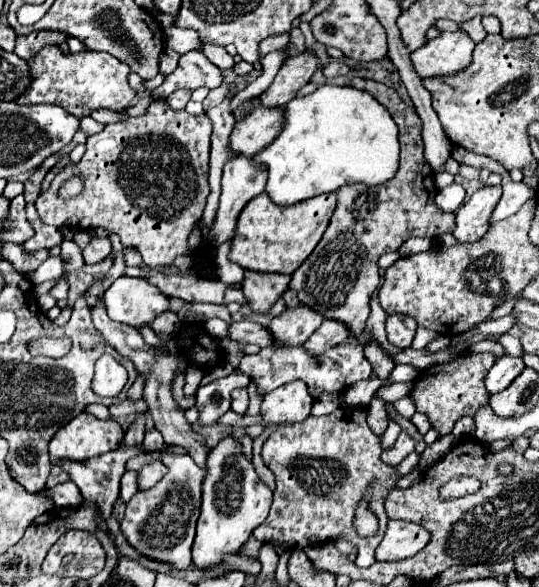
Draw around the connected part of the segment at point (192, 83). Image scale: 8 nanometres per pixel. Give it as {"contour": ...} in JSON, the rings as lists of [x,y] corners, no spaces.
{"contour":[[[190,51],[180,57],[180,63],[172,75],[166,77],[166,83],[152,91],[154,99],[166,99],[176,89],[198,89],[198,87],[218,87],[222,83],[222,71],[208,61],[202,51]]]}

